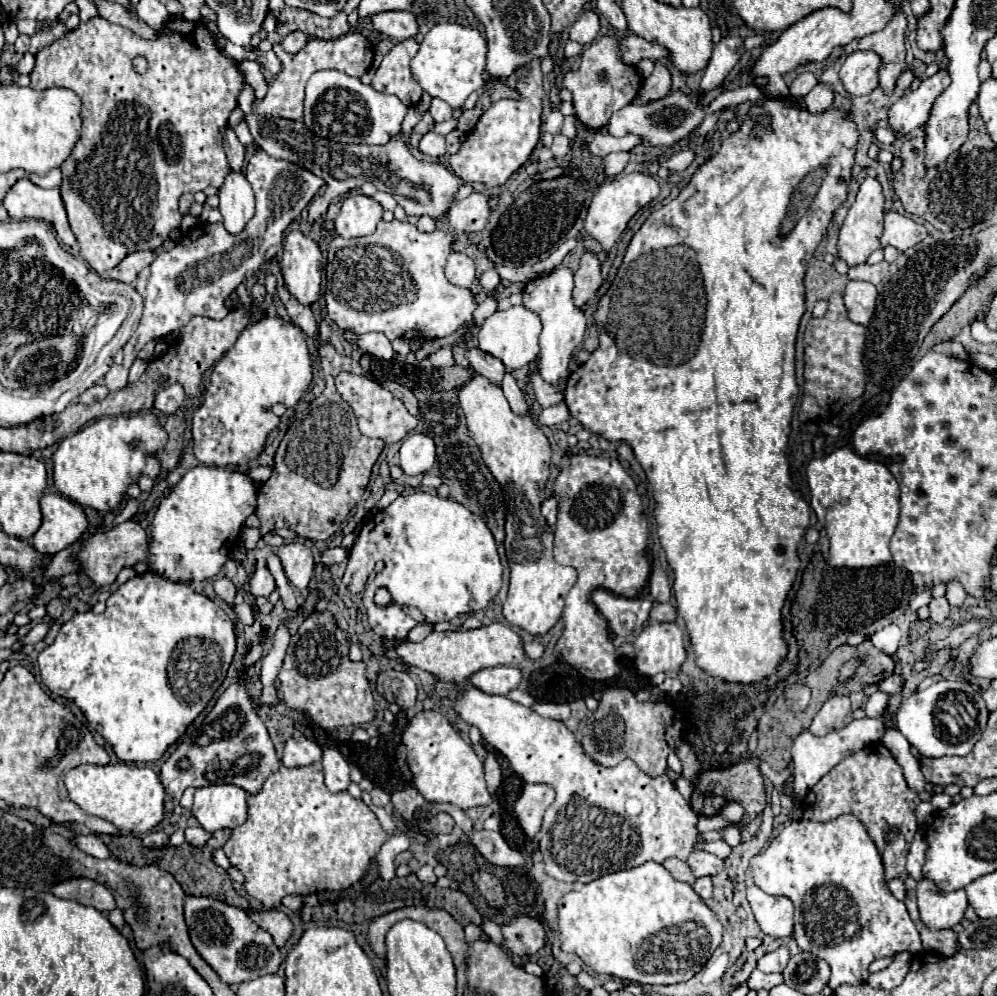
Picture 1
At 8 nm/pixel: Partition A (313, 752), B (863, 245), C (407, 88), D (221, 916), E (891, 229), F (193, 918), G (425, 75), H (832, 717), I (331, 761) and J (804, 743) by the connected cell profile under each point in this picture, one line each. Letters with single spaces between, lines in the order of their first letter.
A
B
C
D F
E
G
H
I
J

